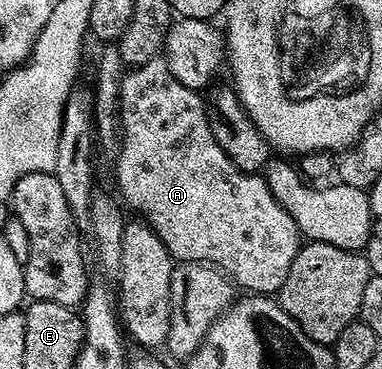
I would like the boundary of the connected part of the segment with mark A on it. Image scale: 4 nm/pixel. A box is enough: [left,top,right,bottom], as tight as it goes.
[117,57,303,296]

